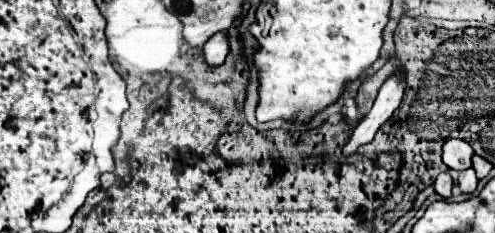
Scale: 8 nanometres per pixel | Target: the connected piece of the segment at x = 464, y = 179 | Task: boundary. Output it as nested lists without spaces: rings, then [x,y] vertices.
[[[466,169],[460,173],[458,177],[458,185],[460,185],[460,191],[466,193],[466,195],[472,195],[476,191],[476,185],[478,185],[478,179],[476,179],[476,173],[474,169]]]

